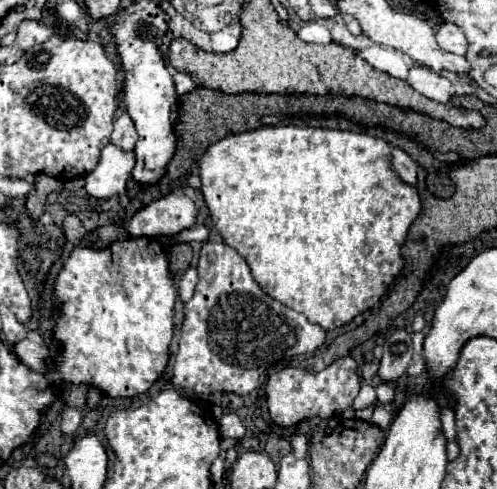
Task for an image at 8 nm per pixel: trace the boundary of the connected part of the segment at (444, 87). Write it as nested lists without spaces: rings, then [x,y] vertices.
[[[414,66],[410,70],[406,82],[414,90],[418,90],[420,94],[424,94],[426,98],[436,100],[440,104],[446,104],[454,96],[454,84],[448,78],[432,72],[432,70],[428,70],[426,66]]]

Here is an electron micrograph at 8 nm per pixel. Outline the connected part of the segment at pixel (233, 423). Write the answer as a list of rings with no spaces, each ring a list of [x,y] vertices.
[[[224,414],[220,418],[220,434],[222,436],[228,436],[228,438],[238,440],[238,438],[244,436],[244,432],[246,432],[244,430],[244,424],[240,422],[240,418],[236,414]]]

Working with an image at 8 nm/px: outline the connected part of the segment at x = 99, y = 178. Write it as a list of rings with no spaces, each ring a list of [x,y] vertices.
[[[108,144],[102,150],[98,166],[90,174],[86,174],[84,188],[90,196],[100,200],[118,196],[124,192],[132,168],[134,168],[134,154],[124,152],[114,144]]]

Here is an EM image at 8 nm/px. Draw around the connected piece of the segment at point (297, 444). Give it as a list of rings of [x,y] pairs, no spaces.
[[[294,436],[290,440],[290,446],[292,446],[296,458],[306,458],[306,450],[308,450],[308,438],[306,436]]]

